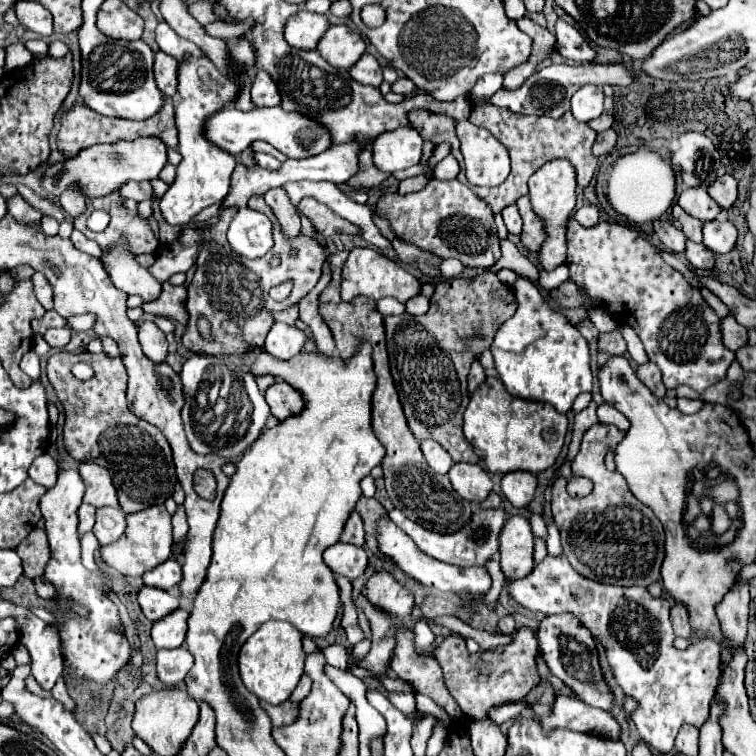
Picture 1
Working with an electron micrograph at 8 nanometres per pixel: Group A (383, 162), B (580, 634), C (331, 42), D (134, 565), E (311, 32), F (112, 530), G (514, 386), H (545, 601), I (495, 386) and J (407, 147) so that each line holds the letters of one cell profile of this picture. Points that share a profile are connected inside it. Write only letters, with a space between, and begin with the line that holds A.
A J
B
C
D
E
F
G
H
I

